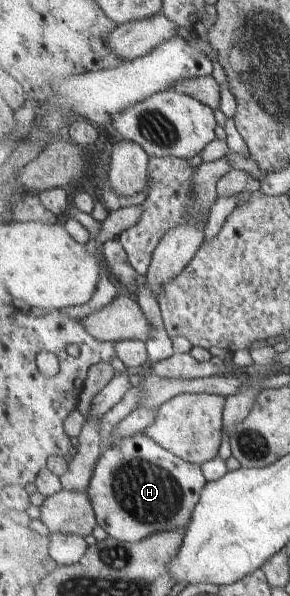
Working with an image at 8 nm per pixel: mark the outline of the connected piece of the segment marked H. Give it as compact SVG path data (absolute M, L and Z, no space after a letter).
M140 432L104 448L87 494L98 525L108 535L123 542L137 542L161 531L186 528L207 483L201 465L183 460Z

